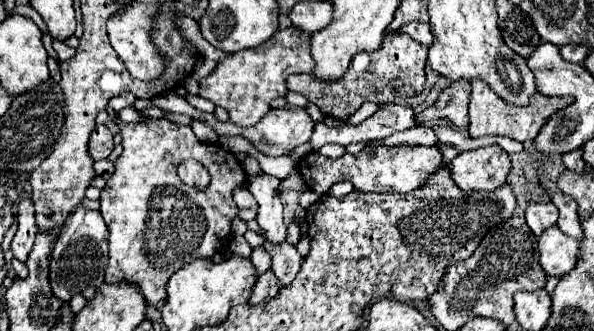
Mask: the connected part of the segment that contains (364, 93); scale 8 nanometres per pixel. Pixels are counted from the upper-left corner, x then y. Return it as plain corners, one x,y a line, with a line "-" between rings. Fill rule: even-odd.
387,34
383,46
373,54
357,54
351,60
347,74
339,82
315,82
309,74
289,76
287,88
293,92
301,92
309,102
313,102
323,116
345,120
355,114
357,108
365,102
375,102
379,106
393,102
395,98
411,98
423,92
425,88
425,62
427,62
427,46
415,42
407,34
-
401,80
403,88
395,88
393,82

